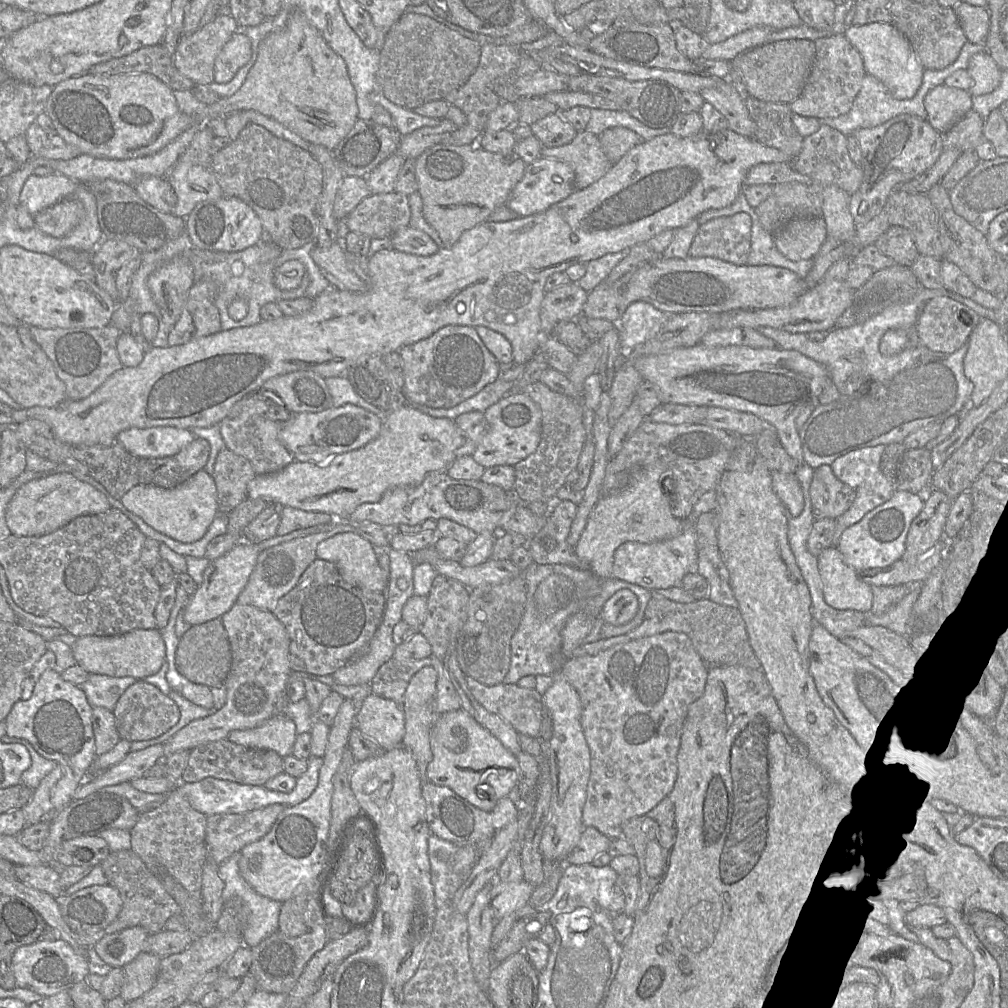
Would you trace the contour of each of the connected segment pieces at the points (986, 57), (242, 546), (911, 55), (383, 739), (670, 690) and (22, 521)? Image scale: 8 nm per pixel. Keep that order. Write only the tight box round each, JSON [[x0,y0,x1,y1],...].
[[967,51,1001,96],[184,522,334,626],[844,22,924,100],[355,694,405,750],[561,631,709,839],[5,472,110,536]]

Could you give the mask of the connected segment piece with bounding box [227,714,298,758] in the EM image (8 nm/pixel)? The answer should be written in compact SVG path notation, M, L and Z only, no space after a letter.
M277 714L257 727L231 731L227 738L247 748L272 750L285 758L292 754L297 735L293 720Z

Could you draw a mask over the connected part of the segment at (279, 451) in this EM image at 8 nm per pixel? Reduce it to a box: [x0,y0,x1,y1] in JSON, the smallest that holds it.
[219,392,294,475]

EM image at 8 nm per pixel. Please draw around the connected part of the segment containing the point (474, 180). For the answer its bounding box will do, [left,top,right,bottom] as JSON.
[416,143,526,247]

